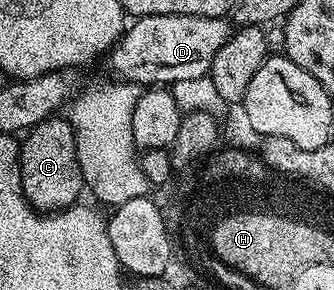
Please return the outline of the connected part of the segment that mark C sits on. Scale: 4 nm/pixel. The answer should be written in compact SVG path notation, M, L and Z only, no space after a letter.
M52 116L41 120L36 126L31 127L22 135L19 148L19 167L21 168L21 188L23 196L29 200L29 204L40 212L54 212L65 210L80 201L79 193L84 193L83 173L81 164L77 160L77 148L75 147L75 129L66 117Z

